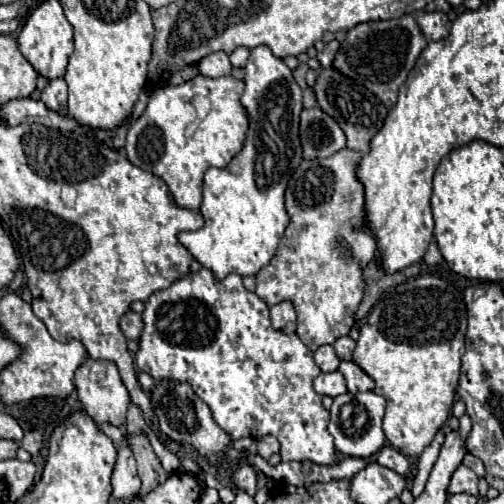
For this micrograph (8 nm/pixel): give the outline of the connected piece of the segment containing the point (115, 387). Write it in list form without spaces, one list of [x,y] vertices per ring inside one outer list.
[[[86,358],[84,364],[76,370],[76,390],[78,390],[78,398],[84,406],[84,410],[88,412],[90,418],[94,418],[94,422],[102,424],[102,422],[110,422],[114,426],[122,426],[124,418],[126,418],[126,410],[130,406],[130,396],[128,390],[124,388],[124,382],[118,374],[116,364],[108,362],[108,360],[92,360]]]

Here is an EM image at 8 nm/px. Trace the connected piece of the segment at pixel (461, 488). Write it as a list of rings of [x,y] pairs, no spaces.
[[[464,464],[456,468],[456,472],[452,474],[452,480],[450,480],[450,486],[448,486],[448,494],[456,494],[456,492],[466,492],[466,494],[478,496],[478,476]]]

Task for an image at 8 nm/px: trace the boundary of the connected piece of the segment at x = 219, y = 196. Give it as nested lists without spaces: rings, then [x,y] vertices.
[[[256,46],[250,50],[244,82],[242,104],[250,116],[246,144],[230,168],[206,170],[204,200],[200,206],[204,226],[196,232],[178,234],[178,242],[208,268],[216,280],[224,280],[228,274],[242,278],[254,276],[272,260],[284,228],[290,222],[284,208],[284,190],[294,168],[302,162],[298,138],[302,90],[292,78],[290,68],[276,58],[268,46]]]

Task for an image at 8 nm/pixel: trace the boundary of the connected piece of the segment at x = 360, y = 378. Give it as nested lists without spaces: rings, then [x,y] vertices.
[[[342,360],[340,362],[340,368],[338,368],[346,382],[348,382],[348,392],[350,394],[356,394],[356,392],[368,392],[368,390],[374,390],[374,380],[352,360]]]

